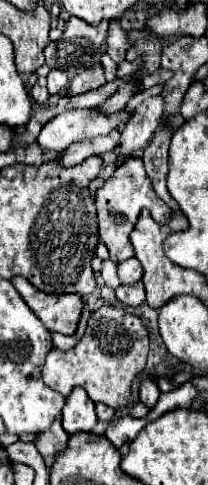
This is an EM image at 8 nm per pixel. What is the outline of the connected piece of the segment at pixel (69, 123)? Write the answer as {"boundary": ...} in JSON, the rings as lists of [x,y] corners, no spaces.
{"boundary":[[[69,110],[65,114],[59,114],[51,122],[43,126],[39,132],[37,144],[43,150],[65,150],[73,142],[81,142],[83,138],[93,138],[93,136],[103,136],[109,134],[111,130],[119,128],[121,124],[127,124],[131,118],[129,112],[121,110],[117,114],[105,116],[99,114],[97,110]]]}

